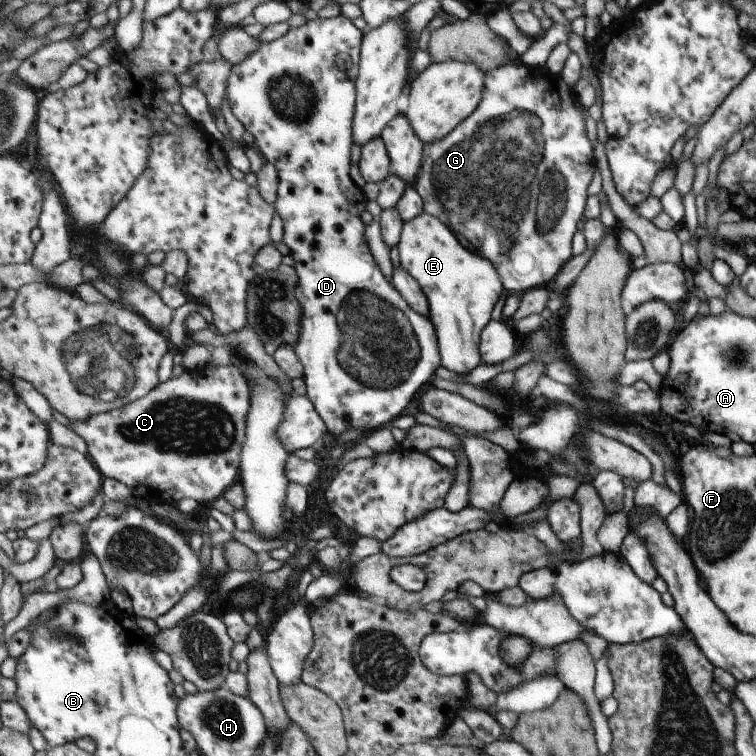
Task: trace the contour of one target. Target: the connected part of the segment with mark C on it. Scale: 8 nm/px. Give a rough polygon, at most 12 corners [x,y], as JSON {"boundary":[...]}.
{"boundary":[[233,361],[70,422],[134,498],[207,508],[241,476]]}

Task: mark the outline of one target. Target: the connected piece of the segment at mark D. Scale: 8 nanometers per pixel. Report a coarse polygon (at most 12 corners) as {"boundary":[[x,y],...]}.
{"boundary":[[317,18],[234,64],[279,172],[295,346],[335,436],[441,364],[350,170],[364,30]]}

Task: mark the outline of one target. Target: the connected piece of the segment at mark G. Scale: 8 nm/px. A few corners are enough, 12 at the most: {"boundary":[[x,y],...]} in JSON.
{"boundary":[[487,73],[424,148],[424,212],[509,294],[574,257],[598,169],[579,90]]}

